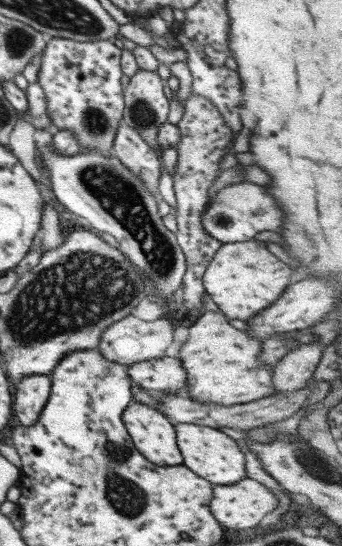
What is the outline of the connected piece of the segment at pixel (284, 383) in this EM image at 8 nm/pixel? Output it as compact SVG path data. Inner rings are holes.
M319 338L309 344L301 343L298 348L290 350L273 367L273 394L269 397L301 391L313 377L323 357L323 348Z

